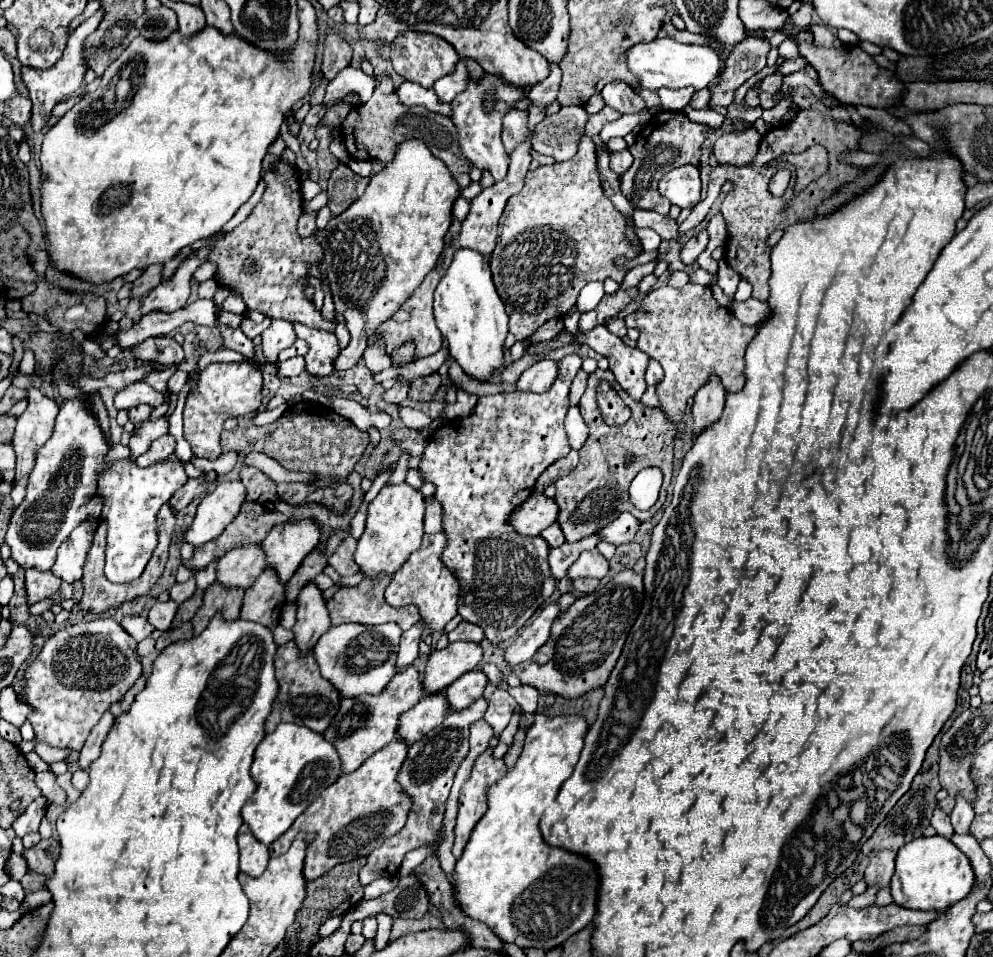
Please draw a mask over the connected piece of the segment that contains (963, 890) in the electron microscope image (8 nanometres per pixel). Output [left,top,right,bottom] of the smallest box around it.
[890,836,974,912]

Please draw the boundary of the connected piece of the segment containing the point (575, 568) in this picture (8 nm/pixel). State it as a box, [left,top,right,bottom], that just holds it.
[566,548,608,580]

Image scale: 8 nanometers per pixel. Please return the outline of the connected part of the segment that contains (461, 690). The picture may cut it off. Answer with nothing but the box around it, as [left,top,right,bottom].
[446,670,488,710]

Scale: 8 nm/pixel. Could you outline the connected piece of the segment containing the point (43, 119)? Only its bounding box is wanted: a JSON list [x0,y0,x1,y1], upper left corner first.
[22,12,102,132]

